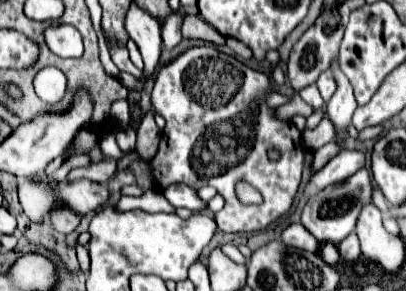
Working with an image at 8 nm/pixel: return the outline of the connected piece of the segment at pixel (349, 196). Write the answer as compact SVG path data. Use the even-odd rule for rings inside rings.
M367 167L359 169L355 175L351 175L349 179L337 183L337 185L329 185L325 189L321 189L319 193L315 193L301 215L301 223L321 241L321 243L333 243L339 245L349 233L353 233L355 225L357 225L357 217L361 213L361 205L369 205L371 203L371 195L373 195L373 183L371 183L371 173Z

